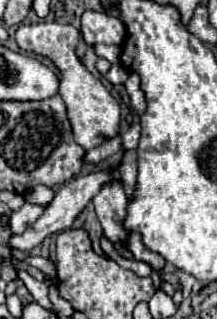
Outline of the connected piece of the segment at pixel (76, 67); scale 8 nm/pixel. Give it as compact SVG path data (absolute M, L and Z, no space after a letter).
M36 23L20 25L16 31L16 43L24 51L46 55L62 71L60 79L60 97L68 107L68 119L74 129L74 139L84 149L94 149L102 145L108 137L116 137L120 131L120 105L110 95L110 91L96 79L76 57L74 49L78 45L80 33L68 23Z

